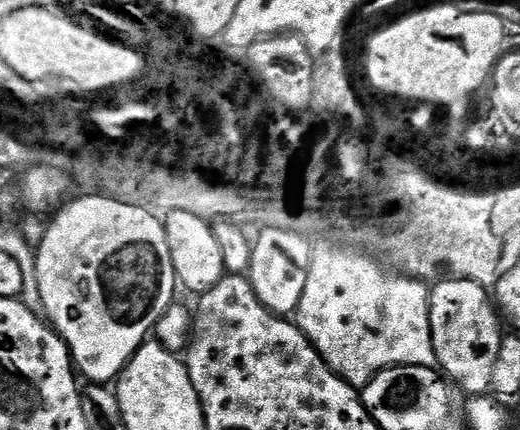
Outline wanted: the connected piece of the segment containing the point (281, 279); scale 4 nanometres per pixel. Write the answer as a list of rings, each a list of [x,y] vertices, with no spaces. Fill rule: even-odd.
[[[265,228],[256,236],[259,237],[256,238],[255,245],[251,248],[251,269],[246,269],[245,275],[251,281],[257,298],[261,298],[261,302],[270,312],[274,312],[276,316],[290,317],[298,313],[301,294],[305,294],[305,282],[309,282],[313,244],[303,237],[306,235],[302,231],[290,228]]]

